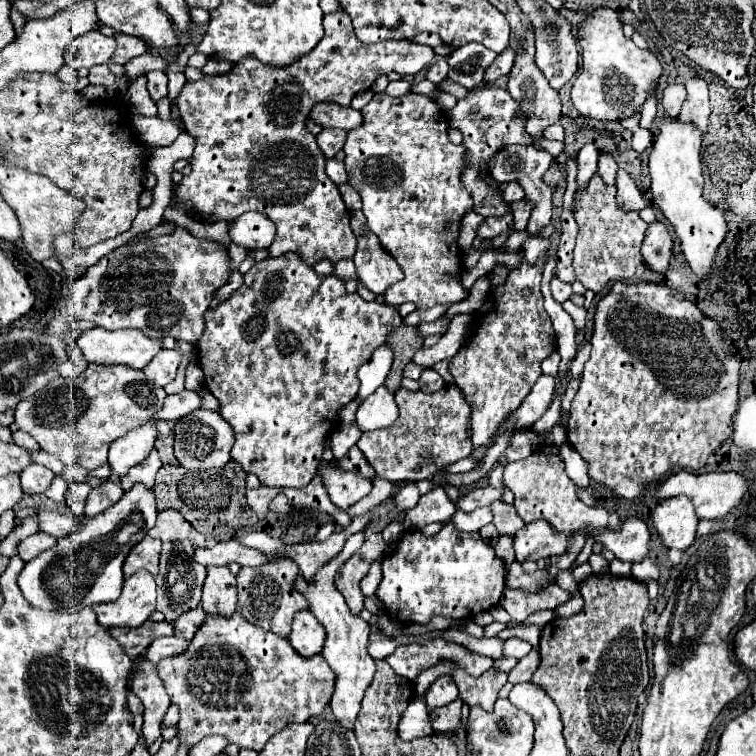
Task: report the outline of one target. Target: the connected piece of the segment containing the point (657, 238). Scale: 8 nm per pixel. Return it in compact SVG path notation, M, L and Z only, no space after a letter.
M651 222L647 226L645 240L641 246L643 262L657 272L665 272L671 260L671 248L673 248L673 240L669 228L663 222Z

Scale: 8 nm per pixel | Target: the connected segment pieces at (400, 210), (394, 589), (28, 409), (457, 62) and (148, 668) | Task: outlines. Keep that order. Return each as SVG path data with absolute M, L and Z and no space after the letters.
M379 92L363 108L361 128L347 132L347 142L343 146L345 166L349 184L361 194L363 214L367 226L381 240L383 248L397 260L405 278L383 294L387 306L401 306L403 302L413 302L417 308L431 308L437 304L451 306L467 298L469 290L461 284L465 272L461 264L461 250L457 246L461 220L473 210L473 198L461 184L465 168L465 146L455 146L449 142L445 132L447 116L441 112L433 96L407 94L401 98L391 98Z
M449 522L433 536L405 532L395 550L381 558L383 578L377 598L401 622L427 624L433 616L473 618L495 606L505 590L505 564L479 532L459 532Z
M89 364L85 372L79 374L77 378L67 380L63 376L57 376L43 390L19 402L15 410L15 424L19 430L29 432L45 452L61 458L63 464L79 464L85 470L93 470L97 466L107 464L109 444L125 436L127 432L139 428L141 424L147 424L153 418L153 414L161 410L165 398L167 398L167 392L163 388L157 388L155 384L149 384L149 380L145 380L141 370L125 368L125 366Z
M469 42L461 48L457 48L451 56L449 56L449 78L453 82L459 82L461 86L465 86L467 90L475 88L481 84L485 70L489 68L489 64L493 64L493 60L499 54L485 48L483 44L477 42Z
M141 660L139 670L133 674L131 686L129 686L143 702L143 738L145 746L151 746L161 736L161 720L171 704L165 686L161 678L157 676L157 670L151 662Z

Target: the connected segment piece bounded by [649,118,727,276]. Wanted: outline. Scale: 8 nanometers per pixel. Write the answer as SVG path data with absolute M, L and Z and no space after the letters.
M669 118L659 128L657 140L649 154L651 172L651 194L653 202L661 208L663 216L675 228L681 250L697 276L705 276L713 266L713 256L717 246L723 242L727 224L721 212L717 212L707 200L703 200L703 176L701 176L701 132L695 124L681 122L679 118Z

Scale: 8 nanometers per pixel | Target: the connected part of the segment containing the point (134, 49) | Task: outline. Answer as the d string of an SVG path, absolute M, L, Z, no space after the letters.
M115 34L115 40L117 40L117 50L111 58L113 64L127 64L131 58L141 56L149 50L149 44L145 44L145 40L137 40L135 36Z

